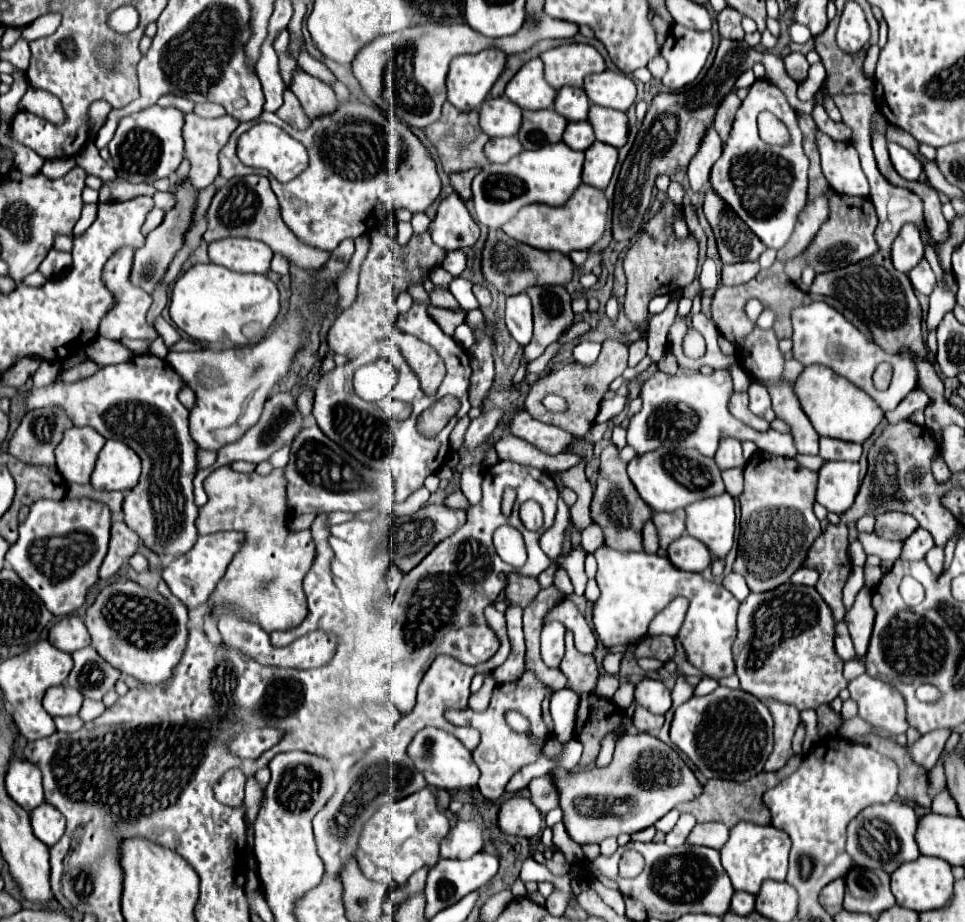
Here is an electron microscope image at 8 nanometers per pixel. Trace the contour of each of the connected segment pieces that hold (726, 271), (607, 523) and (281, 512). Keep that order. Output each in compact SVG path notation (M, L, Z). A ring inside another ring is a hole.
M740 262L740 264L730 264L722 268L722 284L724 286L740 286L750 282L756 274L760 272L758 262Z
M614 444L602 450L602 462L598 472L598 482L592 500L592 520L602 528L604 542L616 550L642 550L642 526L652 516L652 510L640 500L634 484L626 474L624 462L618 458L618 448Z
M222 466L204 480L208 504L200 508L196 520L200 534L210 534L214 528L244 532L242 548L236 552L208 602L218 616L228 604L236 604L248 620L258 622L268 634L298 626L306 618L308 608L302 580L312 568L316 554L310 530L290 532L286 528L289 514L286 484L284 468L272 470L270 476L260 476L256 472L238 474L230 466Z

